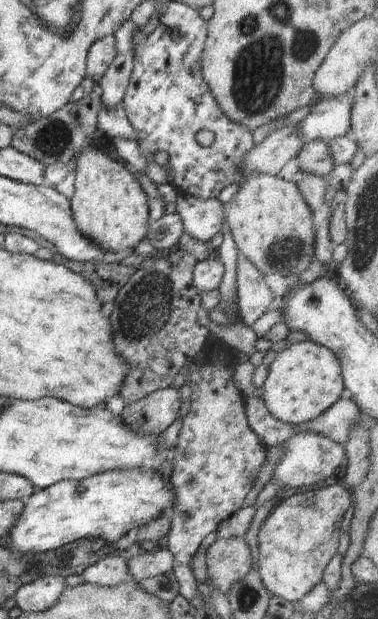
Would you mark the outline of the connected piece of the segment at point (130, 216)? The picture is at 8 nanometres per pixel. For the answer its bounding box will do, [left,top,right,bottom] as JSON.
[70,135,148,261]

